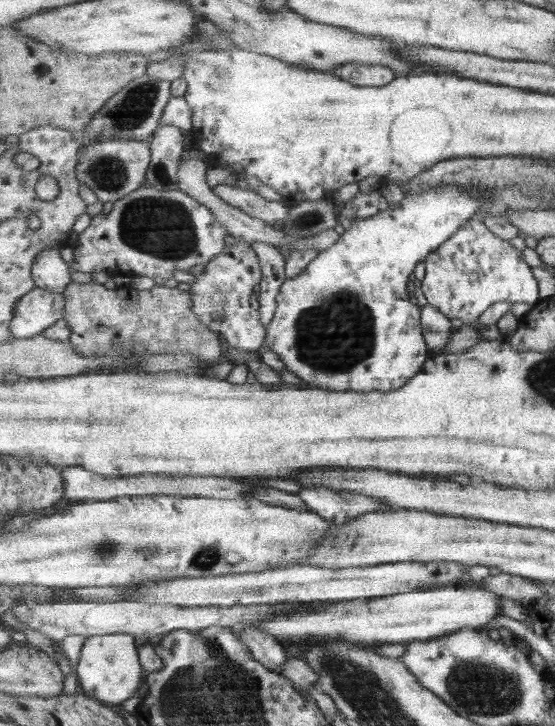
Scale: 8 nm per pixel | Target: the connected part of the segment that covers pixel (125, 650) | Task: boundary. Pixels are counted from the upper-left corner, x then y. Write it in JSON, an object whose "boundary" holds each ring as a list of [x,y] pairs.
{"boundary":[[[115,633],[95,635],[86,639],[77,666],[77,680],[88,697],[95,697],[105,704],[121,704],[136,696],[141,682],[147,675],[139,658],[137,638],[133,634]]]}

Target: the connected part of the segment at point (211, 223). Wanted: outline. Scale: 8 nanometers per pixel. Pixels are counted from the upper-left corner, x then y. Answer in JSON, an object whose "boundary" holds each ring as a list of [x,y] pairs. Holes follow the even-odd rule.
{"boundary":[[[143,186],[136,191],[133,191],[131,194],[125,196],[121,200],[115,201],[112,207],[112,210],[107,213],[99,213],[91,218],[90,225],[77,236],[72,245],[75,245],[76,251],[73,253],[74,255],[74,263],[72,264],[72,272],[99,272],[99,270],[123,270],[123,274],[132,274],[134,276],[143,275],[144,277],[157,278],[157,276],[162,277],[163,279],[172,278],[174,274],[178,271],[188,271],[193,268],[193,266],[199,266],[199,264],[207,265],[211,258],[215,258],[219,256],[222,252],[226,251],[226,247],[228,246],[227,236],[230,235],[229,229],[224,227],[216,217],[216,214],[212,212],[212,210],[204,204],[201,204],[195,197],[189,196],[189,193],[183,192],[181,189],[165,191],[165,190],[157,190],[156,188],[151,188],[149,186]],[[99,250],[99,260],[95,262],[95,268],[93,268],[93,256],[95,256],[95,252]]]}

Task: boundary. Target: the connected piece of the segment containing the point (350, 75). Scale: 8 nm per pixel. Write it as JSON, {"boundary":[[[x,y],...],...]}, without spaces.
{"boundary":[[[348,63],[333,71],[342,80],[354,85],[385,86],[395,80],[395,72],[387,66],[373,66],[373,64]]]}

